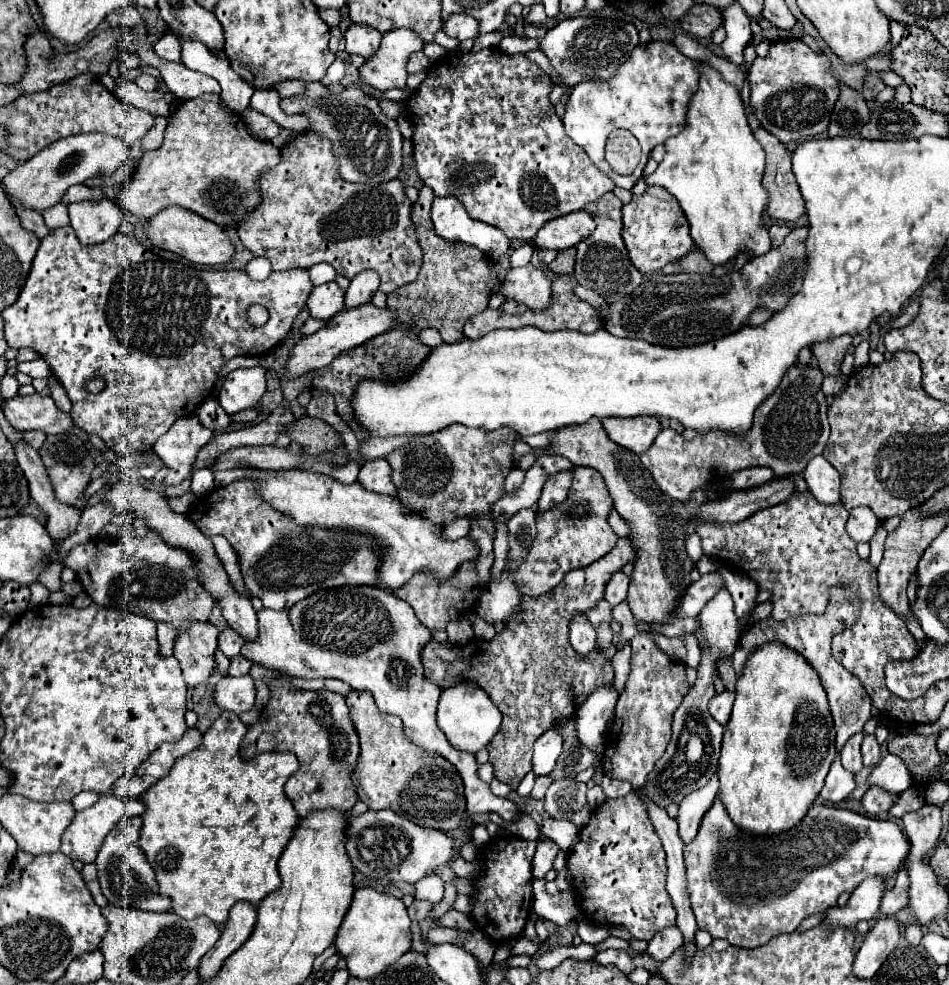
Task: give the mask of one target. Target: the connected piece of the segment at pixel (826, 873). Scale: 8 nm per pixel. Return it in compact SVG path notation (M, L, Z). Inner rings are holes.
M716 798L714 806L702 818L698 836L684 846L688 894L700 930L710 932L712 938L724 938L734 946L764 946L774 936L794 932L804 918L836 906L840 894L852 894L862 880L872 876L890 880L910 852L910 840L896 822L874 820L850 810L812 806L796 828L778 836L748 836L746 832L738 832Z

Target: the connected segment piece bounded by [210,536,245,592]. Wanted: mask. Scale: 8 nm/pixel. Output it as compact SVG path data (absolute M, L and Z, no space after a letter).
M214 536L210 538L214 542L214 550L218 554L218 558L222 560L228 576L230 576L230 582L234 584L234 588L240 592L244 590L245 584L242 582L242 576L240 576L240 566L238 566L238 554L234 552L234 548L222 538L222 536Z

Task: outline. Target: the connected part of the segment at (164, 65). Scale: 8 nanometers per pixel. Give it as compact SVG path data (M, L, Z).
M136 24L132 29L134 36L136 36L134 46L136 46L140 60L160 72L160 78L164 80L164 84L168 86L168 90L176 98L190 100L190 98L196 98L204 92L220 94L220 86L214 78L194 72L194 70L188 70L180 62L164 62L162 58L158 58L154 48L146 44L146 26L144 24Z

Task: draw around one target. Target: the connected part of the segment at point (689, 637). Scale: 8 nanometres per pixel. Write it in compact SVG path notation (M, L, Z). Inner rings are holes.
M684 634L680 636L687 648L686 665L697 669L701 660L701 650L698 646L697 638L694 634Z

